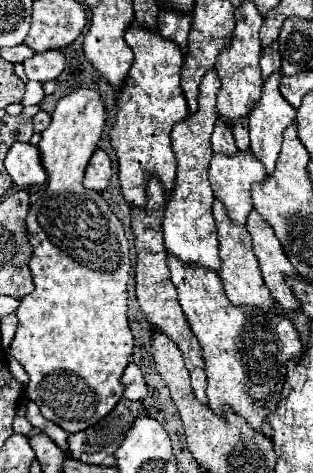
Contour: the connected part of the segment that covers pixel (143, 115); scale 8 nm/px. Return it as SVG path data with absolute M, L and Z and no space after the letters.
M129 26L125 30L125 42L133 50L135 60L133 66L117 94L115 102L115 124L109 132L111 146L119 158L119 180L123 198L131 208L145 206L145 186L151 176L157 176L165 192L171 192L175 182L175 154L171 150L169 132L175 122L183 120L189 110L179 84L183 52L179 46L161 34L141 28Z

